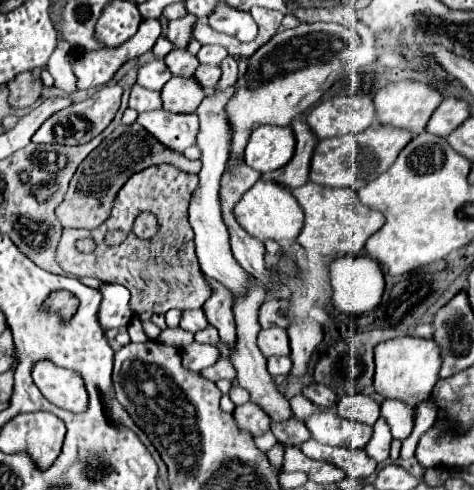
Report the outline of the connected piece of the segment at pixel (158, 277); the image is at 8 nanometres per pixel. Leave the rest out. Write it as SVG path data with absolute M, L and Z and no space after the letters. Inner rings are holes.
M170 164L150 166L134 174L118 192L110 220L106 220L96 230L64 228L62 240L58 244L56 262L64 268L64 272L76 278L94 276L102 282L126 286L132 292L130 306L132 312L136 314L142 312L164 314L172 308L180 308L180 310L202 308L204 302L212 296L212 288L198 266L198 258L194 250L194 232L188 224L188 204L196 186L198 186L196 174L182 172ZM142 210L148 210L158 218L160 228L154 238L140 240L134 234L128 234L128 238L118 246L108 246L104 242L108 230L130 230L136 216ZM80 238L92 238L96 242L96 250L90 254L78 252L76 240Z

